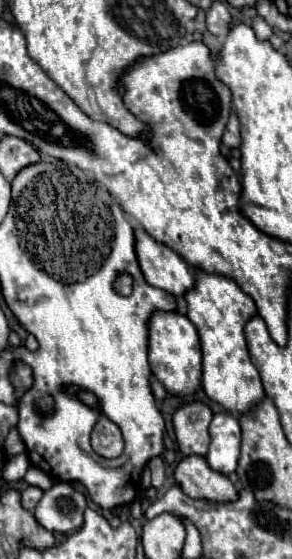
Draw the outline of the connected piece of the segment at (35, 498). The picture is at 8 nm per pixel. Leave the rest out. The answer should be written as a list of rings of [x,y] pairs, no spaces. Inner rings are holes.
[[[27,487],[21,495],[21,505],[27,509],[27,511],[33,511],[39,503],[39,499],[43,497],[43,491],[39,487]]]

